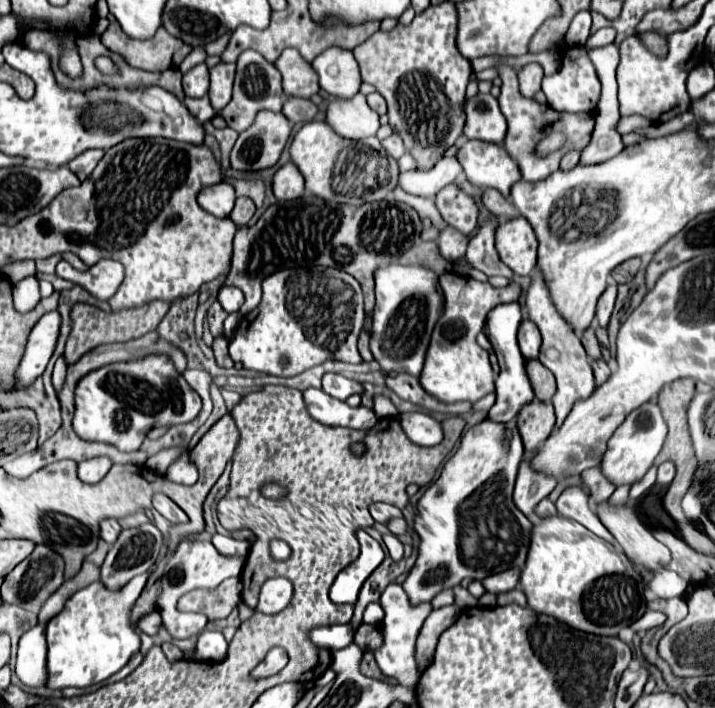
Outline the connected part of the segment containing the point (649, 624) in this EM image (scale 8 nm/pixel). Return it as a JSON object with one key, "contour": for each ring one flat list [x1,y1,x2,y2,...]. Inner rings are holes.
{"contour":[[648,610,638,622,632,624,632,630,634,630,634,632,646,632,646,630,650,630,650,628,660,626,664,620,666,620,666,618,664,618,662,612,652,612,652,610]]}

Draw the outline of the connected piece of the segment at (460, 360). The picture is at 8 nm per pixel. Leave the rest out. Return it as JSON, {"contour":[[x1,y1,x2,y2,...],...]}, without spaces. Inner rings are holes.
{"contour":[[458,272,442,274,440,286,444,292,444,312,434,326,420,384,440,402,478,402,486,394,494,392,494,374,488,352,476,344,476,336,482,332,486,314,496,304,518,300,522,288,516,282,510,282,504,288,494,288,490,282,478,282,470,276,460,276]]}

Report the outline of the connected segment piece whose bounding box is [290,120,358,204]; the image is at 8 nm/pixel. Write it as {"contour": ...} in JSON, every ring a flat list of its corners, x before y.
{"contour":[[312,120,312,122,306,122,292,138,292,144,290,144,290,158,292,162,298,166,298,170,302,172,304,176,304,182,306,182,306,192,314,194,314,196,320,196,324,200,332,200,332,202,338,202,338,204,358,204,354,202,352,198,346,198,342,194,336,194,332,190,332,172,334,172,334,166,336,166,336,158,340,154,340,150,344,148,344,140,334,132,330,130,330,126,322,120]]}

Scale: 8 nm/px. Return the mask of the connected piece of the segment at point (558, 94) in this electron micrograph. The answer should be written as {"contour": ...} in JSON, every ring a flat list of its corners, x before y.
{"contour":[[584,48,568,52,562,68,544,78,544,94,556,110,594,112,600,98,600,82]]}

